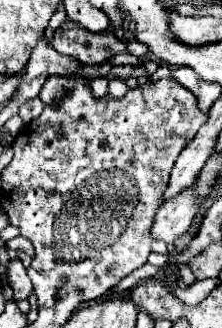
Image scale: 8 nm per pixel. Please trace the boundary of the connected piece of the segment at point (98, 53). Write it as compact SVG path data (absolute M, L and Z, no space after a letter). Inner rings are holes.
M69 20L54 31L52 47L62 55L78 59L82 65L100 65L118 53L126 53L126 43L122 43L112 29L91 32Z

